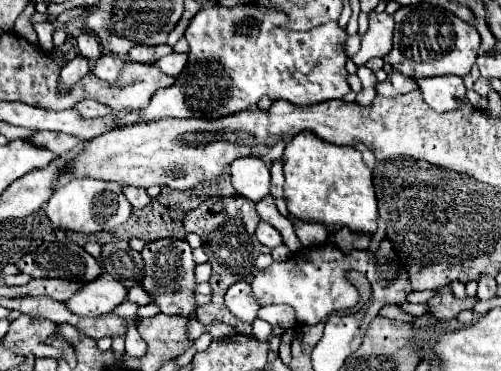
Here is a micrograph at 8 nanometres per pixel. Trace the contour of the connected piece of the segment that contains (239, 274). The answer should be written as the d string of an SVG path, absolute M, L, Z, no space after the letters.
M224 197L222 199L226 209L220 215L212 215L208 211L208 207L212 205L212 199L202 201L196 209L188 211L184 215L184 229L186 233L196 233L202 239L202 249L208 255L208 263L212 267L212 275L208 279L208 283L212 285L212 301L208 305L198 307L198 321L202 325L210 325L214 321L224 321L228 325L232 325L236 331L244 331L244 335L252 335L252 325L240 321L236 315L232 315L226 307L224 307L224 293L228 291L228 287L244 277L250 275L254 261L260 253L272 253L268 247L260 245L260 241L254 237L254 229L260 221L254 201L248 201L246 197Z

